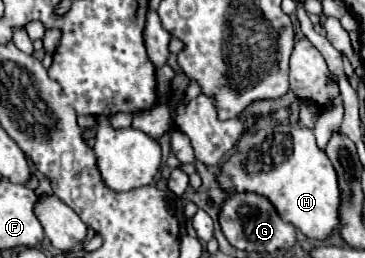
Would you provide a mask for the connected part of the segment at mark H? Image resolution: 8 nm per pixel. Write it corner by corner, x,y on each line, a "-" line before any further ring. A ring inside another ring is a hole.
273,124
273,126
257,130
253,136
241,140
239,150
235,154
231,154
231,158
223,164
223,170
217,176
217,180
219,180
221,188
225,188
225,190
229,190
229,186
235,184
235,190
265,194
273,202
273,206
279,210
279,216
285,222
291,222
307,238
325,240
333,232
337,232
341,226
339,178
337,178
337,172
335,172
333,164
329,162
325,150
321,150
317,146
313,130
307,130
301,126
291,126
291,124

